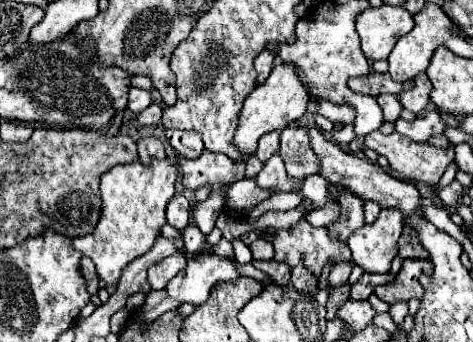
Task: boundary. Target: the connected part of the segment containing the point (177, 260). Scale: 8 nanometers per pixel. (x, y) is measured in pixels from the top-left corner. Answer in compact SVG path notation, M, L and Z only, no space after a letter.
M177 252L157 264L151 266L149 270L149 284L151 284L151 290L163 290L167 286L167 282L179 272L183 270L183 266L187 266L187 256L183 252Z

